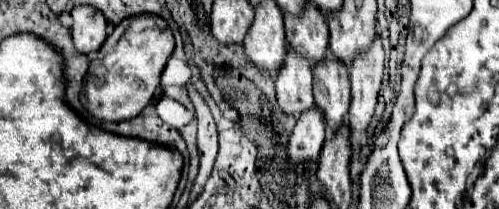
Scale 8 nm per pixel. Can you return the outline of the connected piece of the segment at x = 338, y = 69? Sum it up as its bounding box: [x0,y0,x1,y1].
[313,57,351,133]

